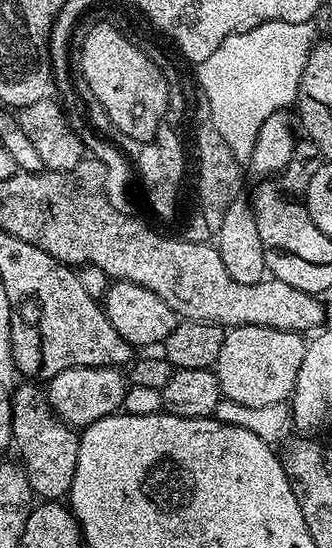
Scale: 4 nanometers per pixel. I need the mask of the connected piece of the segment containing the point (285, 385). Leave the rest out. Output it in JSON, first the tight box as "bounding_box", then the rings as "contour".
{"bounding_box":[212,325,307,405],"contour":[[[240,325],[226,331],[220,357],[212,368],[222,390],[223,399],[237,401],[239,405],[276,405],[285,403],[293,396],[296,377],[304,361],[307,340],[299,332],[272,329],[264,325]]]}

